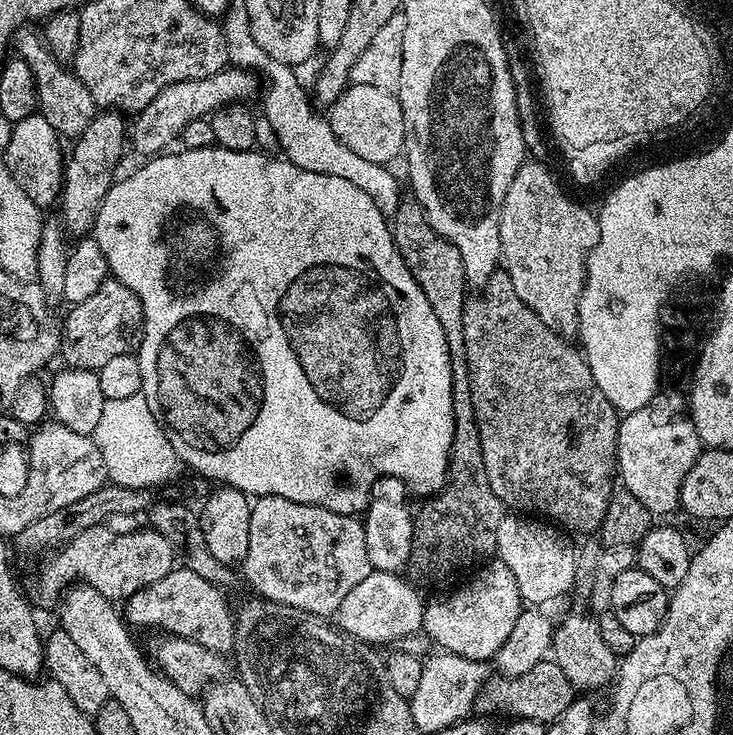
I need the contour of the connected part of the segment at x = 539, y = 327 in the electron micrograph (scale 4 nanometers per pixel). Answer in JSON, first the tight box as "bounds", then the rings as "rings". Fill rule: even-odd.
{"bounds":[464,270,622,533],"rings":[[[497,270],[479,289],[479,292],[480,296],[474,297],[473,300],[471,297],[464,305],[464,345],[466,346],[466,362],[470,374],[470,394],[474,406],[474,418],[478,422],[478,434],[482,438],[482,462],[486,462],[486,478],[490,478],[490,490],[494,490],[494,494],[498,494],[505,509],[543,518],[569,533],[595,533],[606,514],[614,491],[612,480],[614,484],[614,477],[618,472],[616,439],[622,419],[621,413],[617,412],[616,407],[609,402],[606,394],[602,394],[602,390],[598,390],[598,382],[594,382],[594,374],[590,374],[590,366],[588,361],[584,359],[583,351],[575,343],[569,342],[554,330],[550,330],[550,326],[546,326],[546,322],[542,322],[542,318],[538,318],[538,314],[534,314],[534,310],[530,310],[530,306],[526,306],[526,302],[522,302],[522,298],[518,298],[518,294],[514,294],[514,282],[510,282],[507,272]]]}

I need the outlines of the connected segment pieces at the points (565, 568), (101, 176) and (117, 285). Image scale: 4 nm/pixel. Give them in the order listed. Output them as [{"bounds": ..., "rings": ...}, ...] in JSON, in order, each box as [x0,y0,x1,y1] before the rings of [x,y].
[{"bounds":[496,514,578,606],"rings":[[[520,514],[505,515],[502,526],[498,526],[496,556],[514,574],[518,582],[518,594],[528,606],[544,606],[547,600],[564,596],[578,584],[576,578],[577,549],[567,540],[559,527],[536,518],[525,518]]]},{"bounds":[58,110,126,238],"rings":[[[115,110],[101,111],[92,119],[90,126],[86,126],[86,130],[80,136],[75,137],[76,146],[72,153],[70,151],[67,153],[64,162],[64,182],[58,201],[58,209],[60,208],[58,216],[62,221],[64,232],[68,234],[73,232],[73,237],[80,238],[93,231],[98,210],[117,179],[116,167],[119,166],[120,159],[124,156],[124,144],[126,148],[126,120],[125,124],[124,120],[125,117]]]},{"bounds":[58,278,144,370],"rings":[[[115,278],[105,280],[86,302],[73,304],[67,310],[64,337],[59,337],[58,352],[64,355],[63,363],[70,368],[98,370],[106,366],[110,358],[131,353],[144,326],[144,311],[138,294]]]}]

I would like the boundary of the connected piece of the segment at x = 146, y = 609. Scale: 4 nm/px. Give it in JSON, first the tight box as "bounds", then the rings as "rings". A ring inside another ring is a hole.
{"bounds":[122,566,236,654],"rings":[[[176,566],[166,578],[154,582],[154,586],[146,586],[129,596],[122,615],[133,629],[164,628],[160,630],[167,635],[190,638],[210,650],[228,654],[236,647],[236,617],[233,605],[228,605],[224,596],[227,595],[221,589],[194,574],[194,570]]]}

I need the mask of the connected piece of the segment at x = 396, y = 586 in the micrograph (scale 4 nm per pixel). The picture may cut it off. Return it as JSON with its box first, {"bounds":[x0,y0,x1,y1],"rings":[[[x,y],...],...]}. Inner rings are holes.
{"bounds":[334,570,426,644],"rings":[[[373,570],[342,598],[342,606],[338,606],[334,620],[340,631],[364,644],[394,644],[423,629],[426,600],[419,595],[423,596],[403,575]]]}

